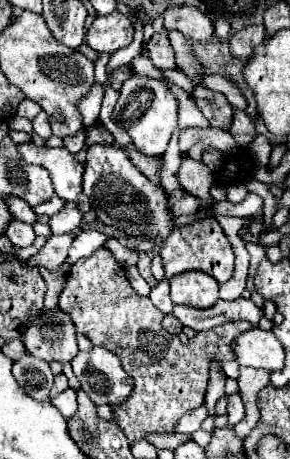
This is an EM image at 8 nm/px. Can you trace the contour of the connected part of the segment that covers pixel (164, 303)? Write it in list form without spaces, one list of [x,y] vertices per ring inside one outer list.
[[[164,279],[164,281],[160,281],[156,287],[152,287],[152,291],[150,291],[150,301],[164,313],[164,315],[168,315],[168,313],[172,313],[172,307],[174,307],[174,303],[170,301],[170,295],[168,295],[168,281]]]

